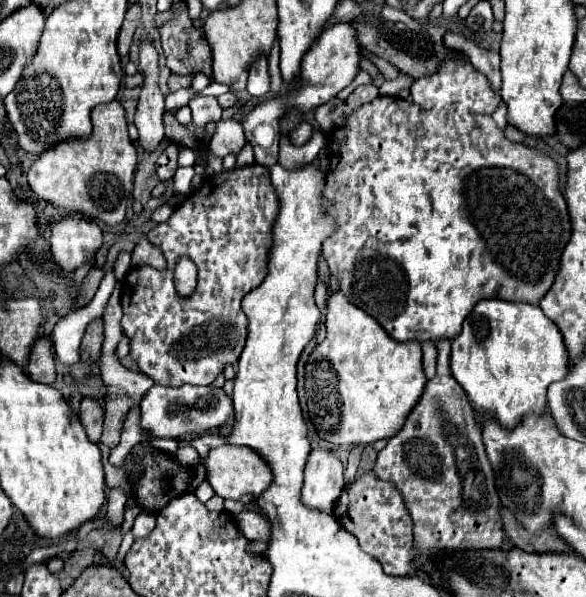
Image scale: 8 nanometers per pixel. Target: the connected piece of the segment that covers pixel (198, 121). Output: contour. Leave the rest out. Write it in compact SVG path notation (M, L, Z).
M196 96L188 106L192 110L192 124L198 132L202 132L208 122L216 122L222 118L222 108L214 96Z

